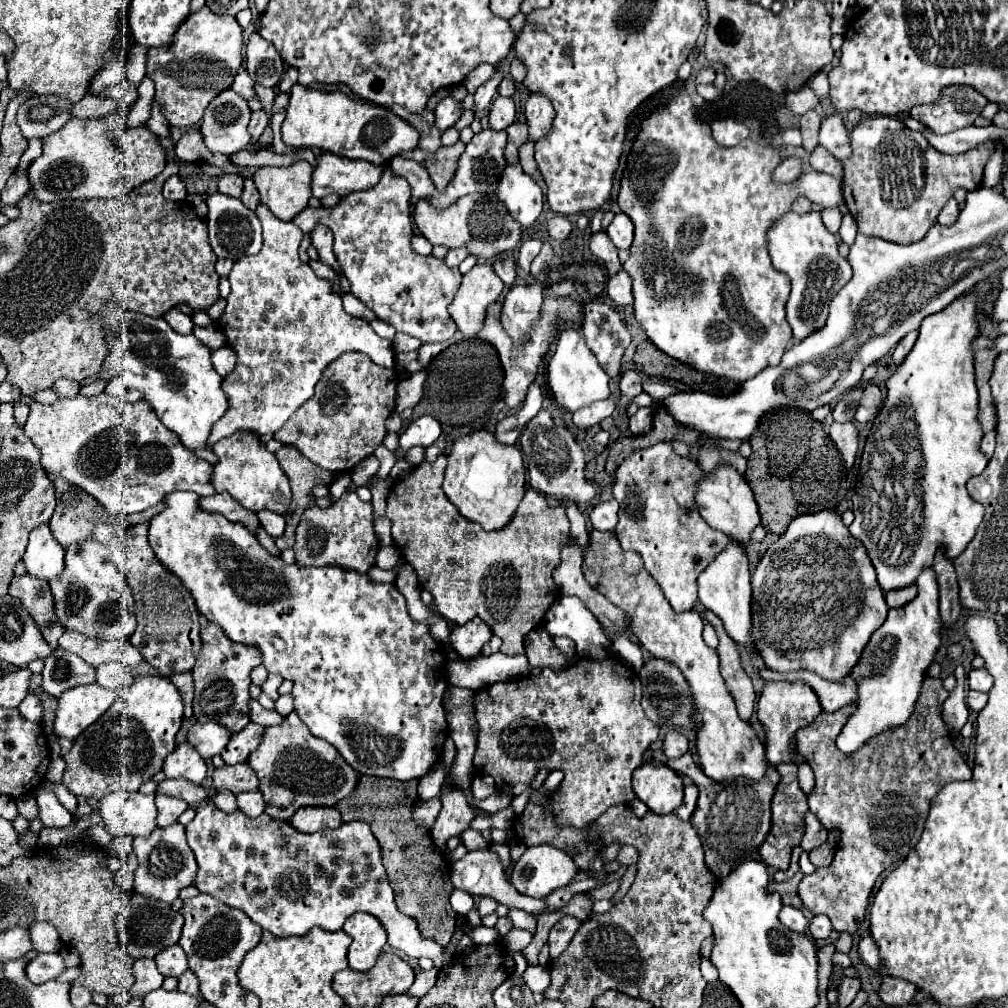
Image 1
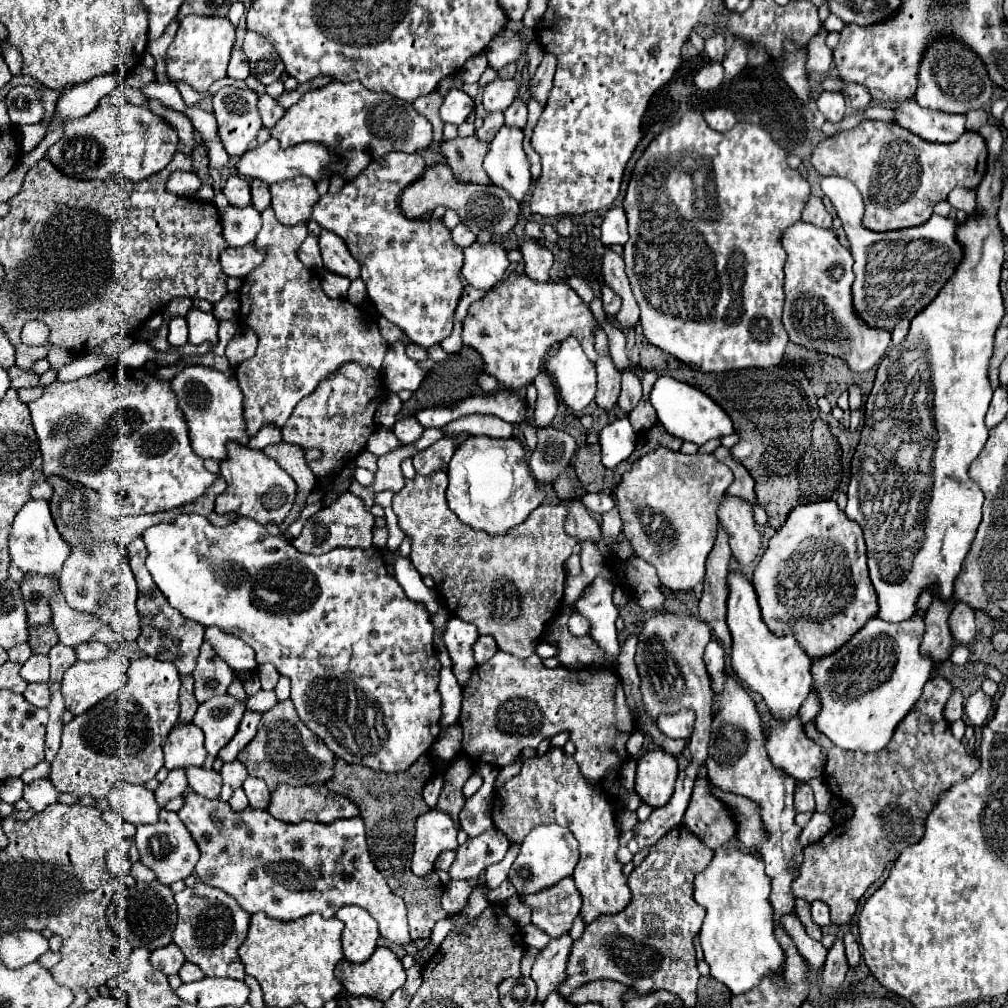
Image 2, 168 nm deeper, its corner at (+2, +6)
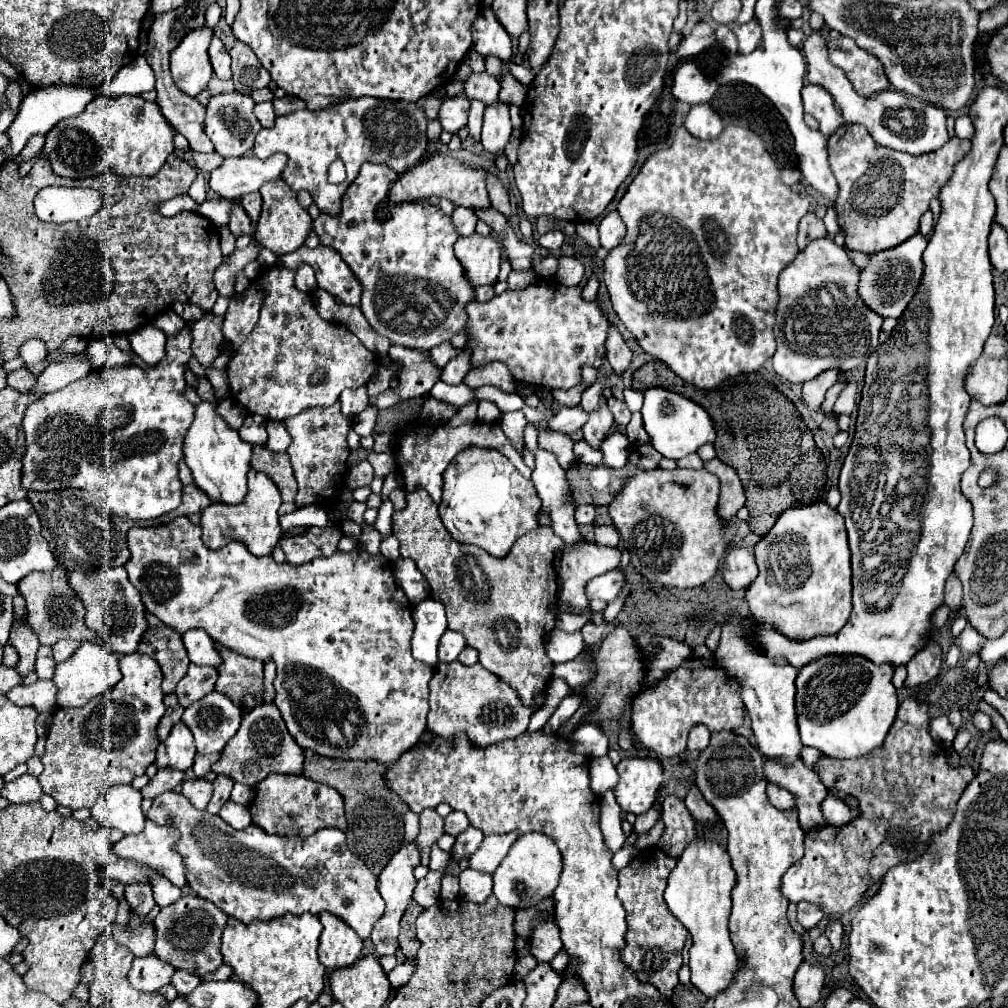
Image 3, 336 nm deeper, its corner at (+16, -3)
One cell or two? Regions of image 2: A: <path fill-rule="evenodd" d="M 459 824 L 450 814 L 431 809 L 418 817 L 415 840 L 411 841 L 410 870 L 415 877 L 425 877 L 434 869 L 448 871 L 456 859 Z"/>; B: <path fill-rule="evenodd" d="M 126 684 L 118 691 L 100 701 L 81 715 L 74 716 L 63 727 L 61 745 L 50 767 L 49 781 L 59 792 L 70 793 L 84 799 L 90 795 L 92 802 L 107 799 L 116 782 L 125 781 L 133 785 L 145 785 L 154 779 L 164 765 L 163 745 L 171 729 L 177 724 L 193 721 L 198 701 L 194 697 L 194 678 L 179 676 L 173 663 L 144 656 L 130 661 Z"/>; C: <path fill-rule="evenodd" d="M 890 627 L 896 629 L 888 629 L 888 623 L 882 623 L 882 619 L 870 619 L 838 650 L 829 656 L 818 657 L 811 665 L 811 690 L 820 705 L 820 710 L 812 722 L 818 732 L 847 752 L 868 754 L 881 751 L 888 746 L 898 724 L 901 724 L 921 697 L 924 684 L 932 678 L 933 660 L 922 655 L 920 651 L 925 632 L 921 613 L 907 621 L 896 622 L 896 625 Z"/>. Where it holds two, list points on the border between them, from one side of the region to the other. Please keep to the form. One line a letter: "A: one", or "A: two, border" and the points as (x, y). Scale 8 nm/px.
A: two, border (454, 850), (450, 848), (444, 850), (433, 861), (435, 868)
B: two, border (179, 676), (178, 702), (180, 709), (177, 718), (178, 722)
C: one

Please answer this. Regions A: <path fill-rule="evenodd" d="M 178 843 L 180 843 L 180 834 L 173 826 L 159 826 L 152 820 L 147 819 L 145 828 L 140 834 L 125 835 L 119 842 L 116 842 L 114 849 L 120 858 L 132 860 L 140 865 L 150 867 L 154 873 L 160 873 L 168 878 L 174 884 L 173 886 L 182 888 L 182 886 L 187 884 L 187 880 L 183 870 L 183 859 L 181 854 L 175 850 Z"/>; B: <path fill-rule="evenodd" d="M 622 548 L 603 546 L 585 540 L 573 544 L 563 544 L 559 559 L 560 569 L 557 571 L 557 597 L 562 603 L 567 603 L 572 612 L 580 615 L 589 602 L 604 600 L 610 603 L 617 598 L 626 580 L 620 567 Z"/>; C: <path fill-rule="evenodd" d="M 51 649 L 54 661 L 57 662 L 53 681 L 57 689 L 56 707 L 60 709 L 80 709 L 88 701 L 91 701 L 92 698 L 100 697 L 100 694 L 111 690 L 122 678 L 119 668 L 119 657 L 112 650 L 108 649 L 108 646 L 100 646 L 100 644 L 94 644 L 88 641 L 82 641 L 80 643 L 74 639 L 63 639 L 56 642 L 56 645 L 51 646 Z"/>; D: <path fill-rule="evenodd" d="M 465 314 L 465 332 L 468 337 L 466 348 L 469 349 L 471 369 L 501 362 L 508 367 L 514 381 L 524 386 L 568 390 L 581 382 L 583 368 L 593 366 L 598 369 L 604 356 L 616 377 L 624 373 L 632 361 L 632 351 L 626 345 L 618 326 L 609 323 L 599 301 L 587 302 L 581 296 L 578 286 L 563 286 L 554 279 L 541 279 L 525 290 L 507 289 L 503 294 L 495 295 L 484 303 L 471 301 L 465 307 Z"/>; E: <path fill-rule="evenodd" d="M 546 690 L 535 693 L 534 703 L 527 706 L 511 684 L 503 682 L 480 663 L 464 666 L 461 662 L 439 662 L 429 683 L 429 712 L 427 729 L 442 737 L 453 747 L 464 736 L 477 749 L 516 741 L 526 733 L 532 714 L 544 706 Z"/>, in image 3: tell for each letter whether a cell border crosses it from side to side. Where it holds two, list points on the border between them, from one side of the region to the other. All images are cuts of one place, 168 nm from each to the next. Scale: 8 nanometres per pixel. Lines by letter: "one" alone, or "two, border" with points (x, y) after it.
A: one
B: two, border (618, 569), (616, 568), (597, 575), (585, 584), (583, 592), (588, 602)
C: two, border (81, 643), (69, 657), (57, 663)
D: two, border (609, 323), (604, 342), (605, 355)
E: one

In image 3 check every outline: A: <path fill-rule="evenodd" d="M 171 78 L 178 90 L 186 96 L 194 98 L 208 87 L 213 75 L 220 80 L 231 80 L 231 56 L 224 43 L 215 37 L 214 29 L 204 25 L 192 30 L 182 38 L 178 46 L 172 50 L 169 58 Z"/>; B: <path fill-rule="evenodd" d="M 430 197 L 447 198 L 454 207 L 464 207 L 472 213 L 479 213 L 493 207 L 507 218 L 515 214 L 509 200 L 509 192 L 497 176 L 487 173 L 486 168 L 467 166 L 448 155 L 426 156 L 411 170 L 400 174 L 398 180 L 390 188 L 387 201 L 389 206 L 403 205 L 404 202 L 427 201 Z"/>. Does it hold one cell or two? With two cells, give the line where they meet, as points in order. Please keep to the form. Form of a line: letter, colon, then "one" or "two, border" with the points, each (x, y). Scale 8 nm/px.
A: two, border (214, 36), (207, 49), (213, 74)
B: two, border (487, 173), (484, 183), (491, 206)

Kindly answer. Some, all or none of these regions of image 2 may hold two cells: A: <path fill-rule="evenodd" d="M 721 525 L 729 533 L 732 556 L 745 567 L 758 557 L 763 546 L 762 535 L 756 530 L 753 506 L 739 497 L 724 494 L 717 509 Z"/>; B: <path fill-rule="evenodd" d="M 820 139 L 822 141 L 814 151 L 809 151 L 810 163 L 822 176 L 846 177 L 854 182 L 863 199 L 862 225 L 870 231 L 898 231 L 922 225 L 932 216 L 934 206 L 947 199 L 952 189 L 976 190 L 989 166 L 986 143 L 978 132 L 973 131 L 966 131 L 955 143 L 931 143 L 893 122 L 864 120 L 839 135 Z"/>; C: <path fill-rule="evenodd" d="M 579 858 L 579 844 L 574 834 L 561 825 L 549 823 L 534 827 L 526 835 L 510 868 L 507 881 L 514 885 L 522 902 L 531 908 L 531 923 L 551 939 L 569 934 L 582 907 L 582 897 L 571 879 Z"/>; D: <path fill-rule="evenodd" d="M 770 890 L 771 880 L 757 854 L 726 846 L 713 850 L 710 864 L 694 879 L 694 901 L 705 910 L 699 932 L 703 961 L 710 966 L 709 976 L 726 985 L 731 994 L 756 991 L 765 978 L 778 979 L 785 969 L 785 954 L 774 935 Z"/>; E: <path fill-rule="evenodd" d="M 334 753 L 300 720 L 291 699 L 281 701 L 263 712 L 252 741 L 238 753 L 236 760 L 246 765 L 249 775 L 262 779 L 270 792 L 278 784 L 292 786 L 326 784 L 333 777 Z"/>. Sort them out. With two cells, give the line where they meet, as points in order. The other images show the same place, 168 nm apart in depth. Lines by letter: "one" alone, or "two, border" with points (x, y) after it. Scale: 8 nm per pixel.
A: one
B: one
C: two, border (570, 877), (562, 878), (541, 891), (520, 896)
D: one
E: one

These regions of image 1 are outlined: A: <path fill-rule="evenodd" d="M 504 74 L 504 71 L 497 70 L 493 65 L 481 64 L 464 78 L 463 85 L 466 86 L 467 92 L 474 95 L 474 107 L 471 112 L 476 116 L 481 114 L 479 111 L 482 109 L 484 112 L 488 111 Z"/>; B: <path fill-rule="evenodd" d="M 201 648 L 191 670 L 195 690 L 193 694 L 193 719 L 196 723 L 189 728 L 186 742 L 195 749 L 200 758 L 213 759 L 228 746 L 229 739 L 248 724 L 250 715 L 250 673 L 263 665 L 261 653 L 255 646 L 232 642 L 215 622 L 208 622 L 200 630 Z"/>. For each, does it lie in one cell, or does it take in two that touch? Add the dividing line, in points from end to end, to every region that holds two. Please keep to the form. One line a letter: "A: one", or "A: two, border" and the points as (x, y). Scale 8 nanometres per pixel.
A: two, border (497, 70), (485, 81), (472, 93)
B: two, border (195, 721), (214, 719), (225, 726), (231, 735)

